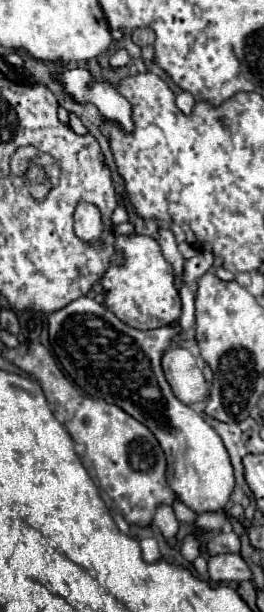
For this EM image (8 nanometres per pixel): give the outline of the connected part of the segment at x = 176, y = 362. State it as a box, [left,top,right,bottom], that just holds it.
[162,346,208,406]

